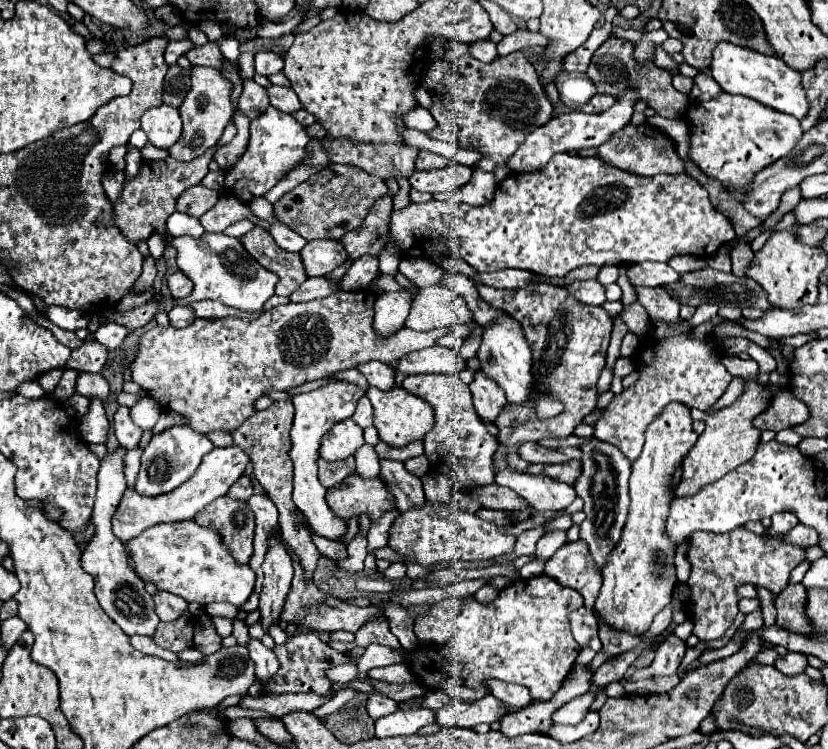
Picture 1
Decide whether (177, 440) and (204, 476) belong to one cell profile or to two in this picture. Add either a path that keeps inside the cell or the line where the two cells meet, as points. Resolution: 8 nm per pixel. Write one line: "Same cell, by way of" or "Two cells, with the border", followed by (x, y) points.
Two cells, with the border (135, 489), (138, 494), (149, 497), (167, 494), (175, 490), (194, 475), (198, 466), (202, 463), (203, 457), (215, 447)

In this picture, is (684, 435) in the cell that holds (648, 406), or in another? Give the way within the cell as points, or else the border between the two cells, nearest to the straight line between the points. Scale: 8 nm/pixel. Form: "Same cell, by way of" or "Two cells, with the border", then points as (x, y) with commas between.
Two cells, with the border (631, 463), (642, 453), (648, 426), (662, 414), (668, 404), (672, 402), (682, 403), (690, 409)

